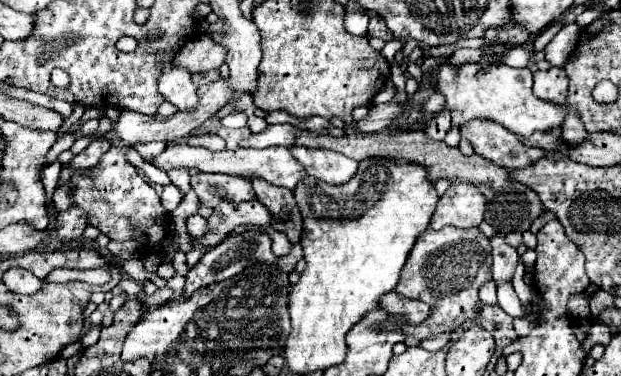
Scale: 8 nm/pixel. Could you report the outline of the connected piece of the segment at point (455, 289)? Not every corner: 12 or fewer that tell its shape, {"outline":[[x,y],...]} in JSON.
{"outline":[[476,227],[420,233],[396,293],[432,305],[422,341],[478,317],[492,279]]}

